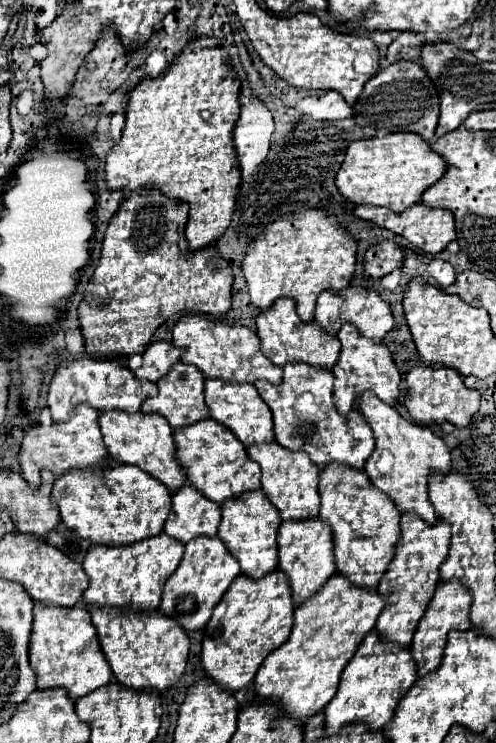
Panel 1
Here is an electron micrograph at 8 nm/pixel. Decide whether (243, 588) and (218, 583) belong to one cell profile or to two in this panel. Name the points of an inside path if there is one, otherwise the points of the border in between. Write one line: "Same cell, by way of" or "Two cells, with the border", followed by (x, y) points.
Two cells, with the border (204, 629), (213, 614), (213, 609), (219, 604), (231, 583), (241, 574)

